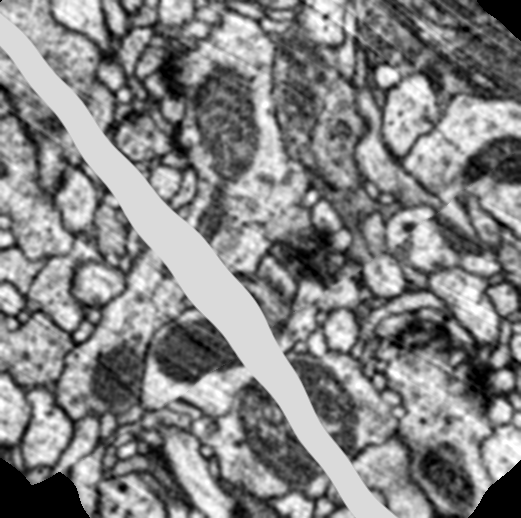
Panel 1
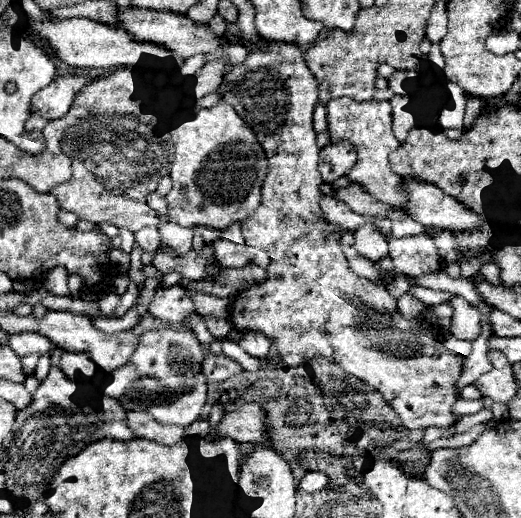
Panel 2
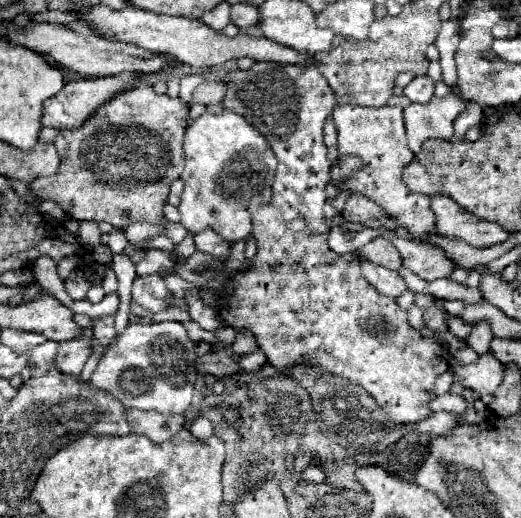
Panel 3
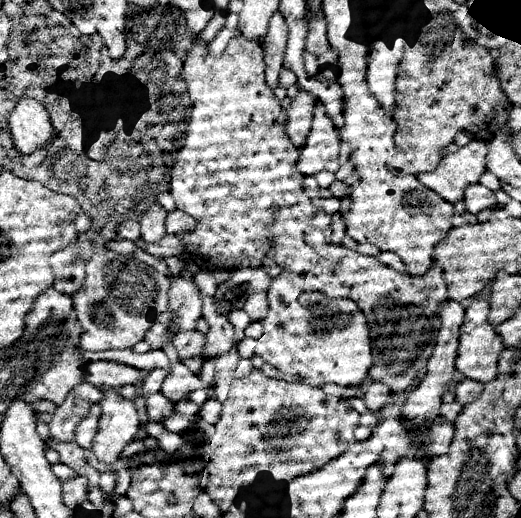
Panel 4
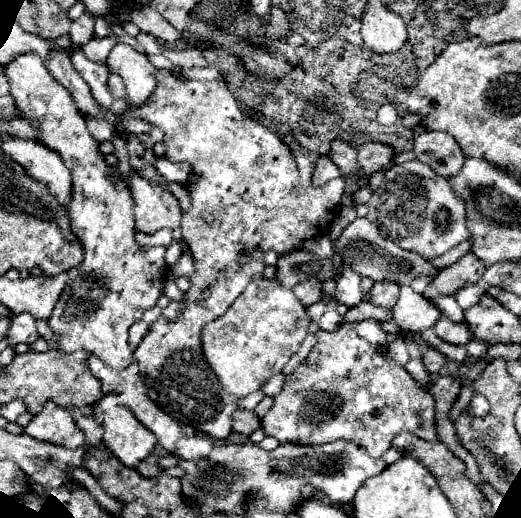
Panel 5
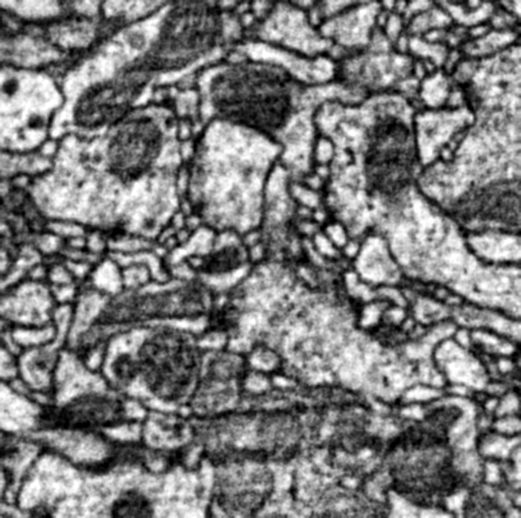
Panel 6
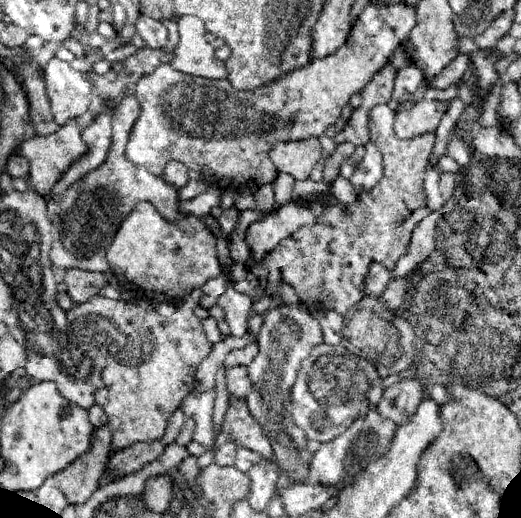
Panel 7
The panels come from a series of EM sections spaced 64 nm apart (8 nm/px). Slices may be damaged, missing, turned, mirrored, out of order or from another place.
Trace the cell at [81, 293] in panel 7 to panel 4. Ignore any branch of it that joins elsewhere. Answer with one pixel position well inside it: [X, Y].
[375, 396]

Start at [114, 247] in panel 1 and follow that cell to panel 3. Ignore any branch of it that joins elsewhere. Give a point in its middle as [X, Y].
[358, 209]

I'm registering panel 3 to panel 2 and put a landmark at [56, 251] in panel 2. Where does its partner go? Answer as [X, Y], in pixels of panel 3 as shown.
[44, 245]

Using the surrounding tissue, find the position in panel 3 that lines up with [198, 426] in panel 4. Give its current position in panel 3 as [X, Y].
[73, 240]

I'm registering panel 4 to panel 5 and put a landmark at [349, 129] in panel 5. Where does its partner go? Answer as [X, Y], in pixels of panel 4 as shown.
[133, 193]

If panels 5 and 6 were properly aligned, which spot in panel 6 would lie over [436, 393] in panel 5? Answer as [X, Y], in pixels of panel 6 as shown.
[43, 220]

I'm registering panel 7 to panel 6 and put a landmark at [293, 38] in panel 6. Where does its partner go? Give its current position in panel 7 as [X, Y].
[55, 154]

